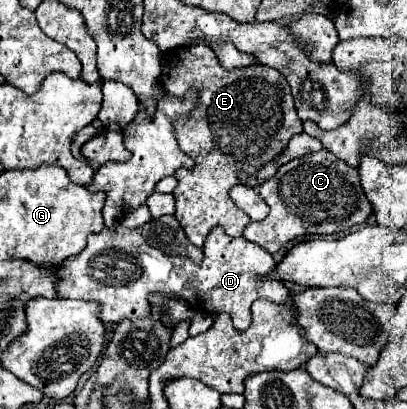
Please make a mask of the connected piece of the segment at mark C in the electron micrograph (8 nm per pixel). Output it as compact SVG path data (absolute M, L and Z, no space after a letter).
M322 149L304 159L296 159L288 165L282 165L278 175L268 183L258 187L262 199L270 207L270 215L258 223L250 223L244 231L244 239L258 243L268 253L276 253L286 247L298 235L308 233L342 233L350 227L362 225L370 213L372 205L366 199L358 171L344 161L336 159L330 151Z

